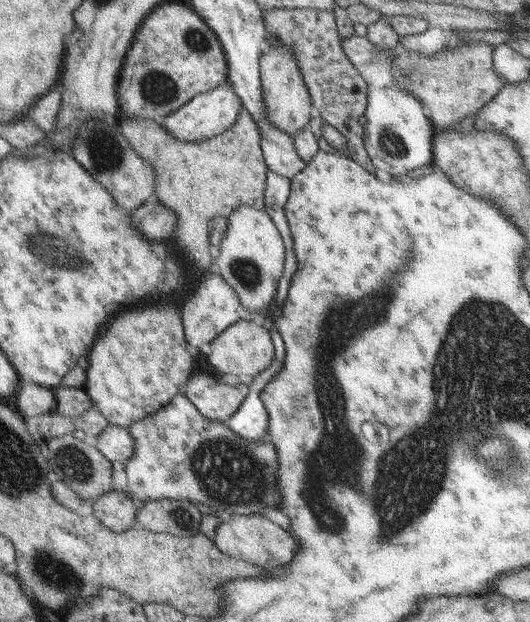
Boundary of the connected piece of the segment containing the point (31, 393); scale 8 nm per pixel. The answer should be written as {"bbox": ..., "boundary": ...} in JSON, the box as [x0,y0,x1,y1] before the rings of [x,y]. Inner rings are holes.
{"bbox":[18,379,60,419],"boundary":[[[24,379],[18,408],[26,419],[31,416],[41,416],[41,414],[56,412],[60,408],[58,398],[54,389]]]}

